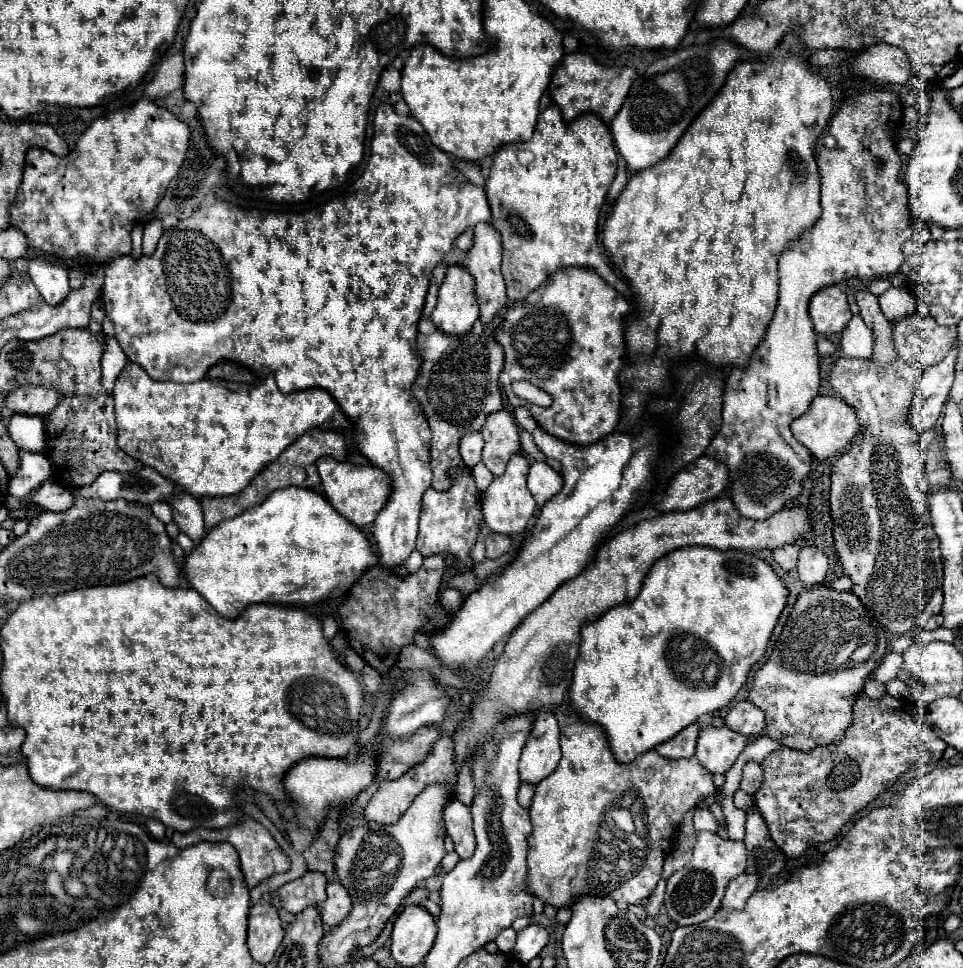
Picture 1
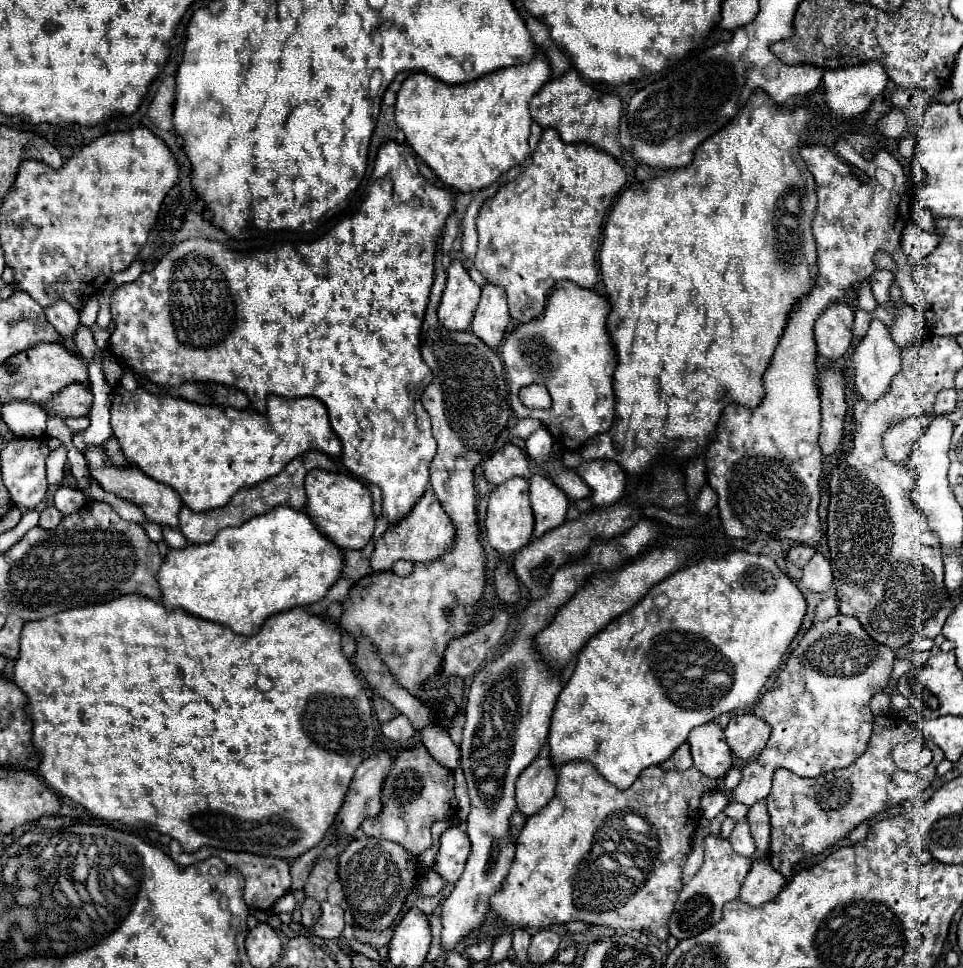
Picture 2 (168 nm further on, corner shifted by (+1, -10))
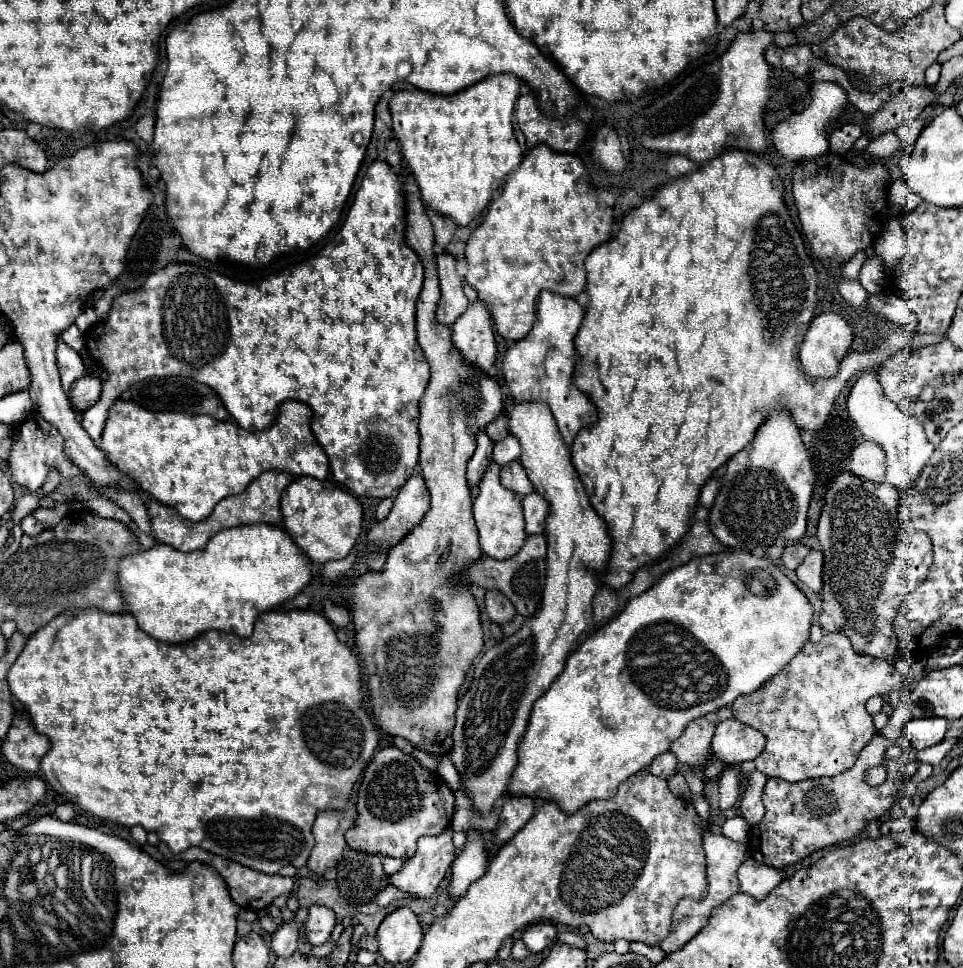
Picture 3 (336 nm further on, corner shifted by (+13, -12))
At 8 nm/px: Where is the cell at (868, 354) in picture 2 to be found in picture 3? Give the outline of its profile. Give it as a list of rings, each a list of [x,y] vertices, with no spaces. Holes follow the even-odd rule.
[[[865,372],[859,376],[859,380],[853,384],[847,410],[853,422],[857,424],[859,432],[865,436],[865,440],[871,440],[879,444],[887,454],[887,482],[895,486],[897,490],[905,490],[909,484],[913,484],[921,470],[925,468],[927,460],[931,458],[935,446],[927,440],[923,424],[915,420],[913,416],[903,414],[895,402],[887,400],[883,394],[883,388],[877,380],[877,372]]]

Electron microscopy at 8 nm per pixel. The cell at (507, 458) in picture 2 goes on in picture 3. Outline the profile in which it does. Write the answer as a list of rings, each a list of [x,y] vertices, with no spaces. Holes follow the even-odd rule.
[[[515,460],[515,462],[501,468],[501,484],[505,488],[511,488],[517,494],[523,494],[523,496],[531,494],[535,490],[531,480],[527,478],[525,468],[519,464],[519,460]]]

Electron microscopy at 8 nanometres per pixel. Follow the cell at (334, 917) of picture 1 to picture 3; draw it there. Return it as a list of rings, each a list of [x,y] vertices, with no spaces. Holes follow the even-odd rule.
[[[311,906],[309,916],[305,920],[305,936],[309,944],[319,946],[329,940],[335,928],[335,914],[325,906]]]

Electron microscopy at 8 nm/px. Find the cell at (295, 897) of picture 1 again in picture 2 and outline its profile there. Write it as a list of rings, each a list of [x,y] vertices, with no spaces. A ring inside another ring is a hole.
[[[305,898],[301,904],[301,924],[303,926],[313,926],[317,922],[317,918],[321,916],[321,906],[317,900],[313,898]]]

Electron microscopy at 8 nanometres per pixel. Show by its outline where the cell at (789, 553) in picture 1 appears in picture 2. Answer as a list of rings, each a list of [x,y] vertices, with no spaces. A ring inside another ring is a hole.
[[[793,546],[789,552],[787,552],[787,562],[795,564],[797,568],[803,568],[815,554],[815,548],[811,546]]]

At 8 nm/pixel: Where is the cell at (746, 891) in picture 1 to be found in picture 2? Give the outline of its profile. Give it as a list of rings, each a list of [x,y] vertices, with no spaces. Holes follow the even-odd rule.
[[[753,862],[743,886],[741,886],[741,892],[739,892],[739,900],[749,904],[749,906],[759,906],[763,902],[769,902],[773,900],[779,890],[783,888],[785,884],[785,878],[781,874],[777,874],[769,862]]]

